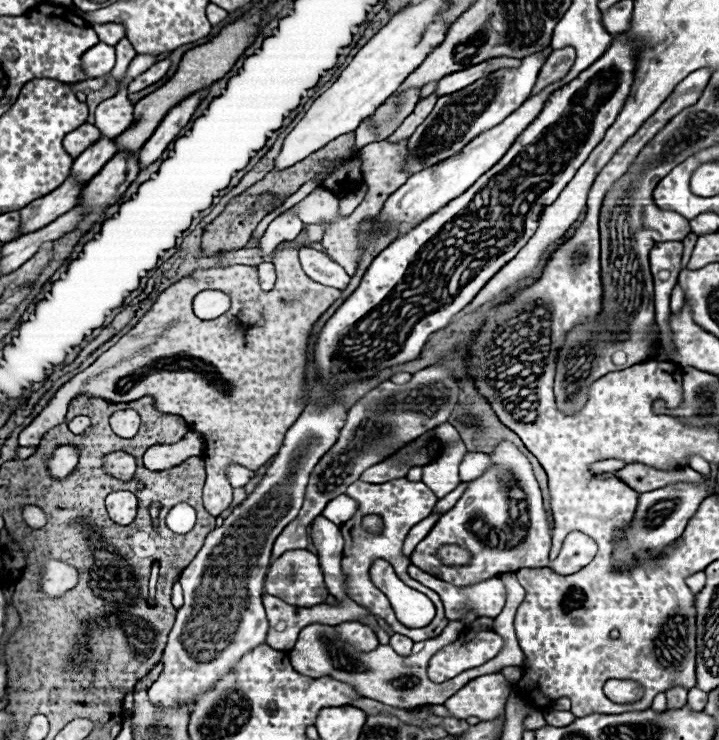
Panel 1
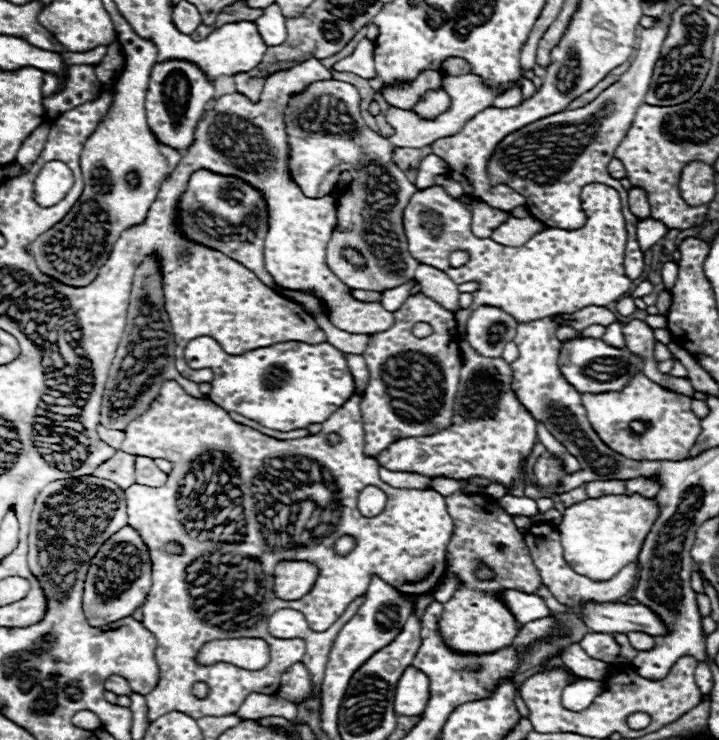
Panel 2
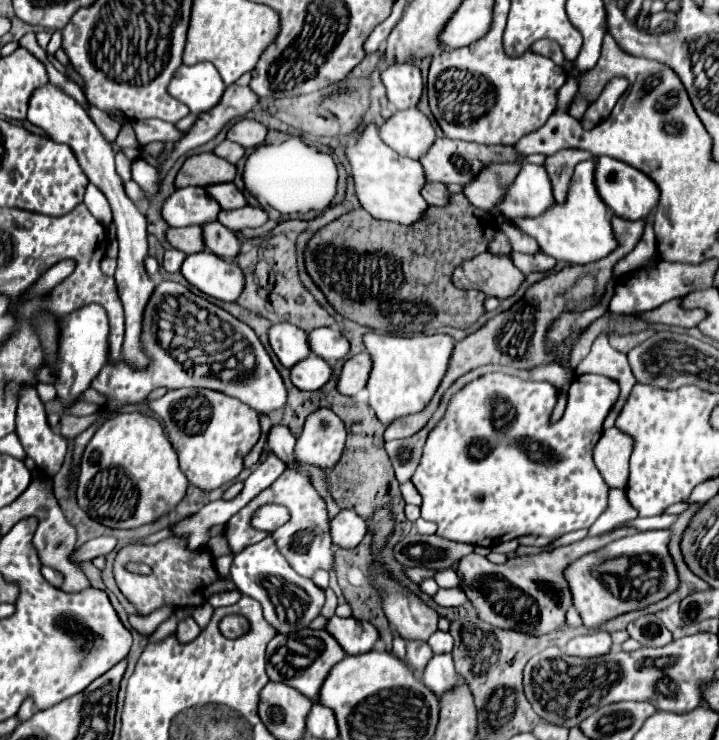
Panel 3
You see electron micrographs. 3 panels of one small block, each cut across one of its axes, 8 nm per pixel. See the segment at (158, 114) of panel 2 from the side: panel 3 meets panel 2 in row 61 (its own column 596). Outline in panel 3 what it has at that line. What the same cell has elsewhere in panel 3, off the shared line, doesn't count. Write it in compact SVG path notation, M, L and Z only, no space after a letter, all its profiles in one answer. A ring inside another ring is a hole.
M608 156L598 158L598 164L596 164L596 186L600 186L600 196L608 204L608 208L616 216L622 216L626 220L646 220L654 212L658 202L660 202L658 184L654 184L644 172L640 172L640 170L620 162L620 160L608 158Z

